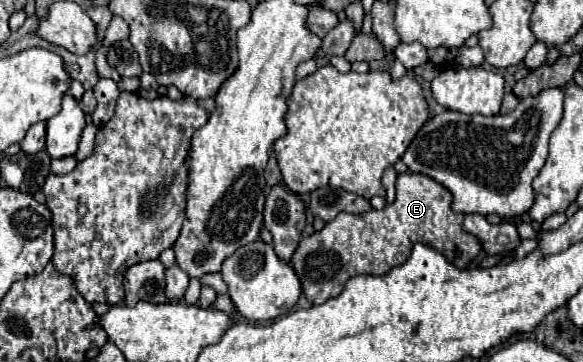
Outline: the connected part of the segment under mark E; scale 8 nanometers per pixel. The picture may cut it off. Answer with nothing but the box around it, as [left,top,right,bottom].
[290,172,482,304]

